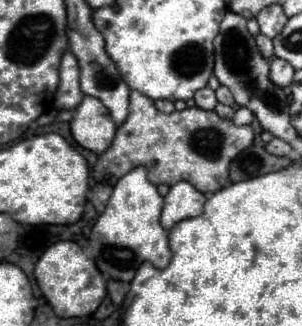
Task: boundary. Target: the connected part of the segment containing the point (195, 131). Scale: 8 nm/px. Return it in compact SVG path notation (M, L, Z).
M131 90L129 116L117 130L113 144L99 156L93 176L97 182L105 180L115 184L135 166L145 166L153 184L171 186L179 180L187 180L199 192L211 194L227 184L231 160L251 144L251 126L235 126L231 120L217 116L215 110L201 110L197 106L163 114L155 108L153 100L137 90Z

